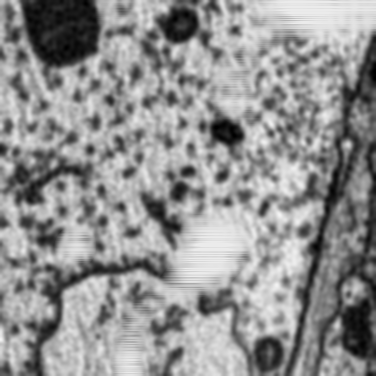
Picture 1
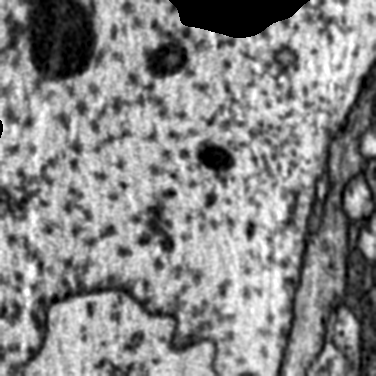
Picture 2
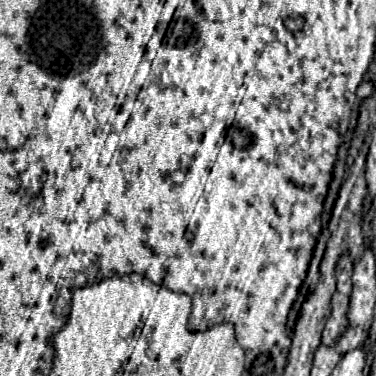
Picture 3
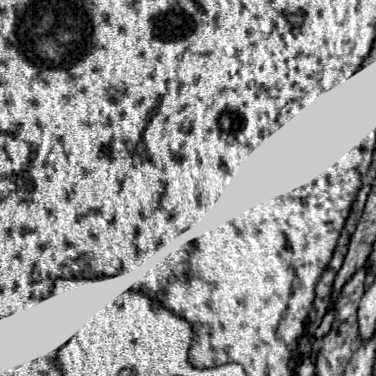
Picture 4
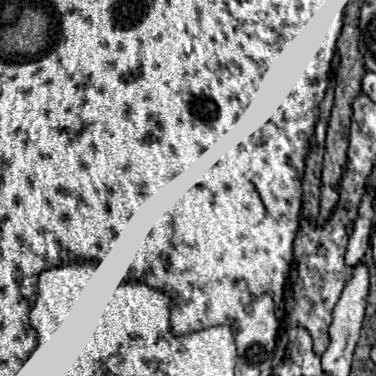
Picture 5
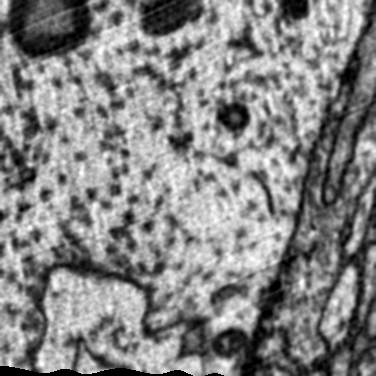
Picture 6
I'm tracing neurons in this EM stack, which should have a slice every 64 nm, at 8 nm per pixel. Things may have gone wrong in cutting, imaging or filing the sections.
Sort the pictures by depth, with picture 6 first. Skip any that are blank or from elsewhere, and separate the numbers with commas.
6, 5, 4, 3, 2, 1

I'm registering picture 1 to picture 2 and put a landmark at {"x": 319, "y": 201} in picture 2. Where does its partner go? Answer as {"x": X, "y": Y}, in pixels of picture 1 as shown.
{"x": 342, "y": 165}

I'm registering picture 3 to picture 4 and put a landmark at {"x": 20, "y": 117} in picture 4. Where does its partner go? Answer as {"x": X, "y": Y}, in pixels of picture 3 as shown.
{"x": 29, "y": 133}

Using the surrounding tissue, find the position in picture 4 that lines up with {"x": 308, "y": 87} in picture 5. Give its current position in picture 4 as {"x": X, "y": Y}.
{"x": 353, "y": 156}

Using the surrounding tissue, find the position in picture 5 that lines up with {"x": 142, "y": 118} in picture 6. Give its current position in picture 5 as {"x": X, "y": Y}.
{"x": 111, "y": 115}

